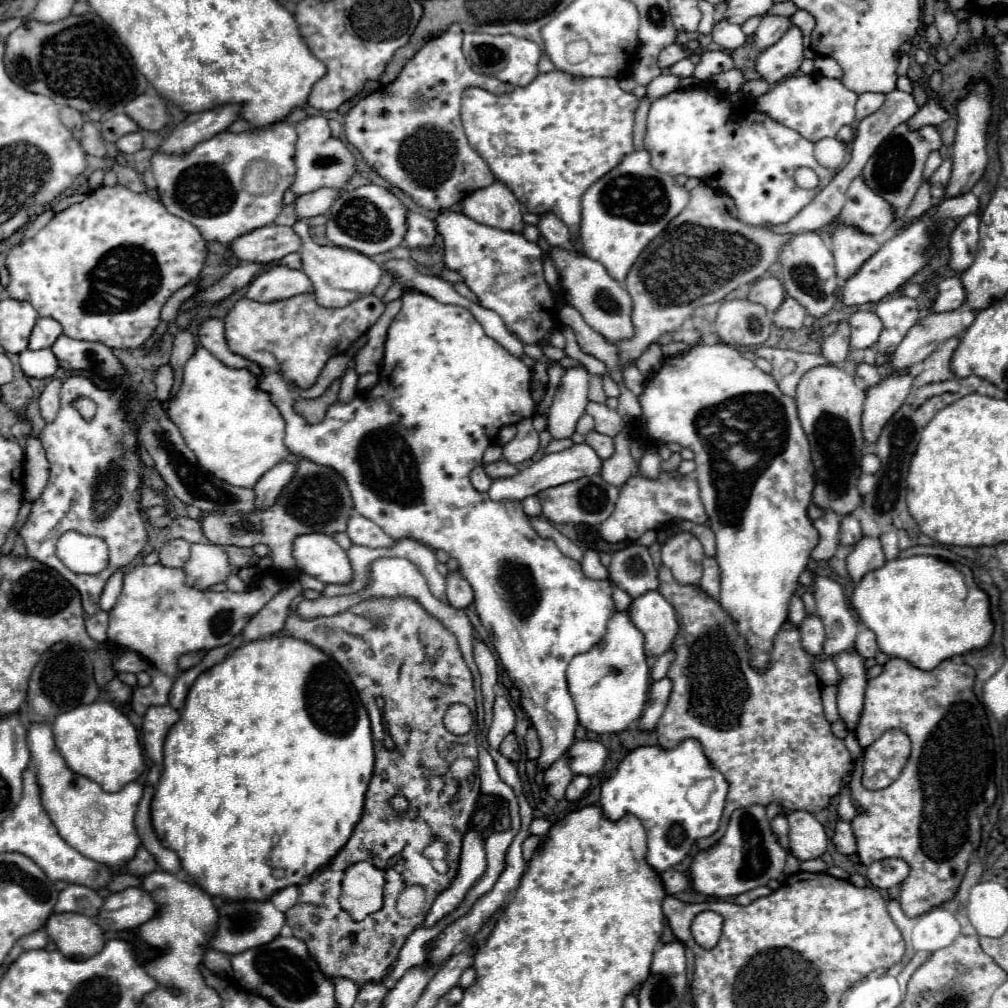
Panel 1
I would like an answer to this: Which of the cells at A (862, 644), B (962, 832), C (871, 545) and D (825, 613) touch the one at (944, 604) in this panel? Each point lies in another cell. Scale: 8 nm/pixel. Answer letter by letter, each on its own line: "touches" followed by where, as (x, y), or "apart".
A: touches (874, 635)
B: touches (915, 665)
C: touches (868, 572)
D: touches (854, 610)

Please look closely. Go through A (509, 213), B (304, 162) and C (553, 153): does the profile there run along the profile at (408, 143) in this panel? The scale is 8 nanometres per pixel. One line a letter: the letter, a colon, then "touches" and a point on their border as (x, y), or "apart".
A: touches (477, 189)
B: touches (348, 145)
C: touches (466, 134)

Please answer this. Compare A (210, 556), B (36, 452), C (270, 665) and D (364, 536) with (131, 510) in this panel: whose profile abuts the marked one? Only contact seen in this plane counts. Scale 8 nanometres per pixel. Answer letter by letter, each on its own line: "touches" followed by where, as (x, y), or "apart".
A: apart
B: touches (46, 459)
C: apart
D: apart

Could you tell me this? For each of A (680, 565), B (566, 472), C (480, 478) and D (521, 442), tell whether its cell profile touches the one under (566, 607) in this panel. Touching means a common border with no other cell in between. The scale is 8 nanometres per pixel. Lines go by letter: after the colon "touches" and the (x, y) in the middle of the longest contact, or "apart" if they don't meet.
A: apart
B: touches (502, 499)
C: touches (472, 482)
D: touches (523, 419)

